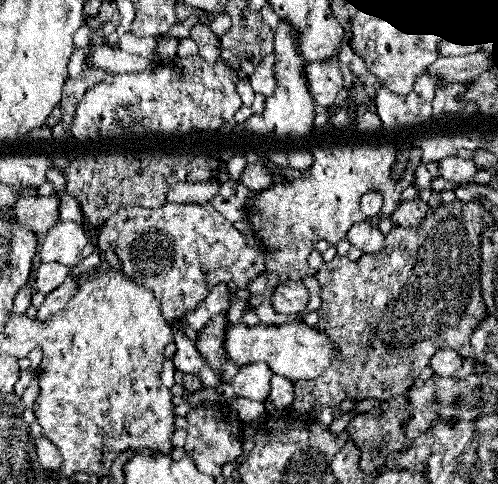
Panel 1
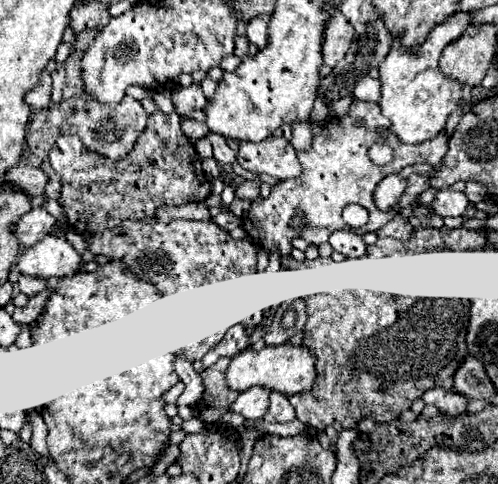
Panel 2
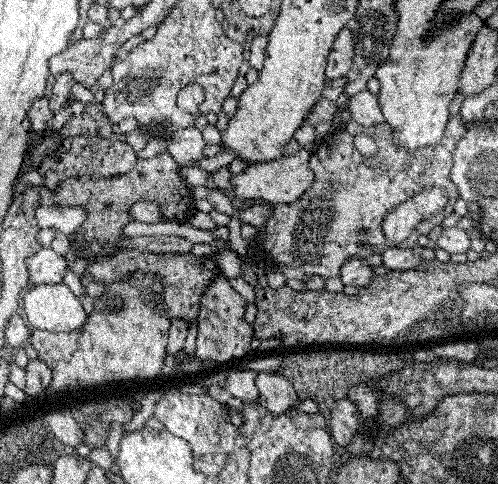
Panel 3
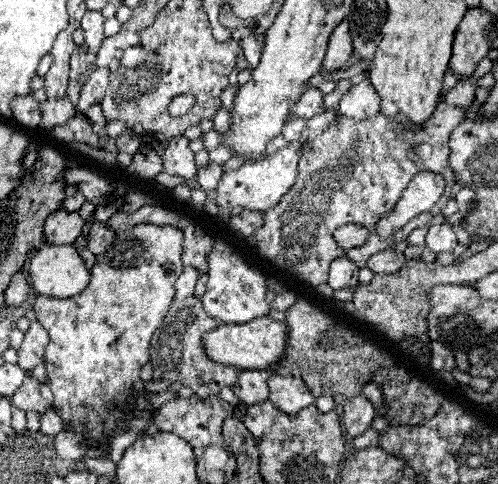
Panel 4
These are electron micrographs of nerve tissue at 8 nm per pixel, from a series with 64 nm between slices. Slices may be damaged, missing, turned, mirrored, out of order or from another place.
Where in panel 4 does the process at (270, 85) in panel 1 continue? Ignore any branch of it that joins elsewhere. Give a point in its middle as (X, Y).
(253, 47)

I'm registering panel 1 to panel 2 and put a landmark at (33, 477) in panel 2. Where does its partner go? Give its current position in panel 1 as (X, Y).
(24, 441)

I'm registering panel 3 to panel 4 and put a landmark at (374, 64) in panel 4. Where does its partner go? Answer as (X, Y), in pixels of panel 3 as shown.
(380, 72)

